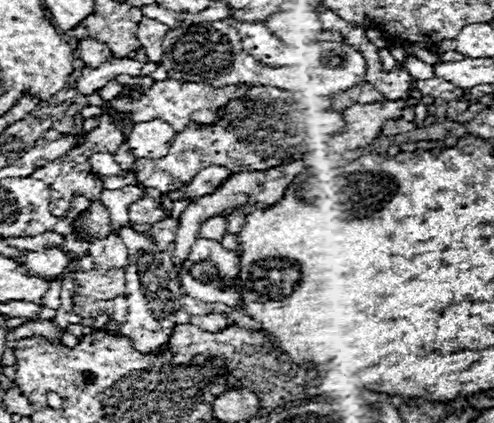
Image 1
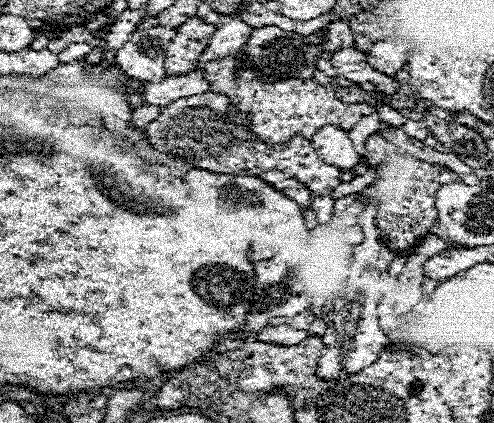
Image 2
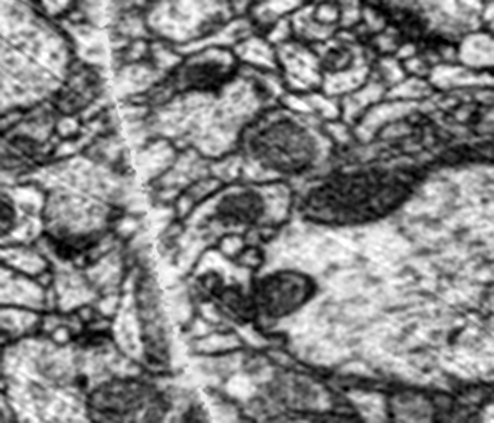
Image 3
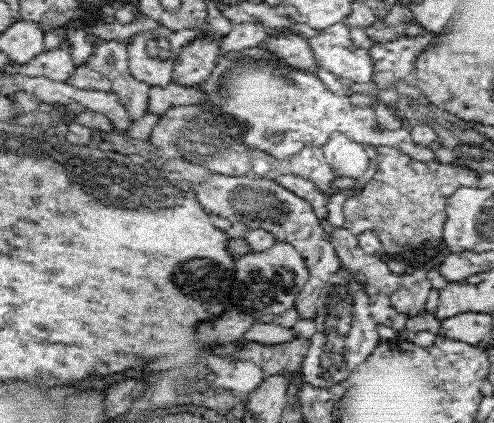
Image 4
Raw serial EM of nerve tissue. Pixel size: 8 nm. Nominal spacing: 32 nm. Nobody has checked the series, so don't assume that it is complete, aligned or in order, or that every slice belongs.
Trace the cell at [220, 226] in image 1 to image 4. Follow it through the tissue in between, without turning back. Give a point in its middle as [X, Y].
[258, 240]

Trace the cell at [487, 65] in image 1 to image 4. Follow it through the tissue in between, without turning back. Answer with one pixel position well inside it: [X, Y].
[53, 64]

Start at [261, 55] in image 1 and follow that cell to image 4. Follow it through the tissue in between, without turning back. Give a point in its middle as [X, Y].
[248, 36]

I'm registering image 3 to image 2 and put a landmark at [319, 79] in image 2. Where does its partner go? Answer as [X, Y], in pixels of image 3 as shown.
[168, 95]

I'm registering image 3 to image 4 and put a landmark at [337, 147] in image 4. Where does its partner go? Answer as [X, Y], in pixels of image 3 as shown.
[161, 154]

